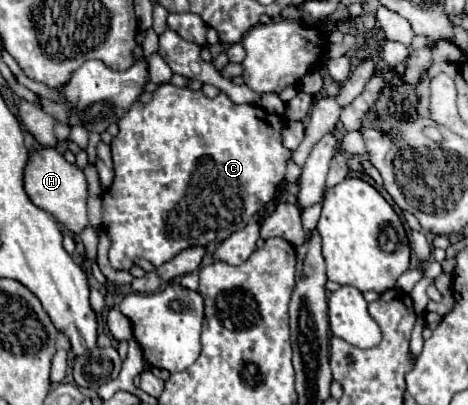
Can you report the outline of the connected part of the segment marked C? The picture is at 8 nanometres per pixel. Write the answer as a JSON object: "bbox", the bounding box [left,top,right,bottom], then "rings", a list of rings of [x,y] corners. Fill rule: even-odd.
{"bbox":[102,84,290,270],"rings":[[[160,84],[152,92],[150,102],[136,102],[132,108],[118,120],[118,136],[112,140],[112,158],[114,158],[114,182],[110,190],[102,196],[102,224],[104,232],[110,238],[110,264],[116,270],[130,270],[134,266],[136,258],[144,258],[154,266],[160,266],[168,260],[172,260],[178,252],[190,248],[190,246],[206,246],[208,242],[222,242],[236,230],[244,228],[252,216],[262,212],[266,206],[270,206],[276,200],[278,184],[284,180],[286,164],[290,160],[290,150],[282,146],[282,130],[284,130],[284,118],[276,116],[272,112],[266,112],[262,106],[254,104],[236,104],[228,98],[228,94],[220,92],[216,98],[206,98],[202,92],[192,92],[186,88],[176,88],[172,84]]]}

